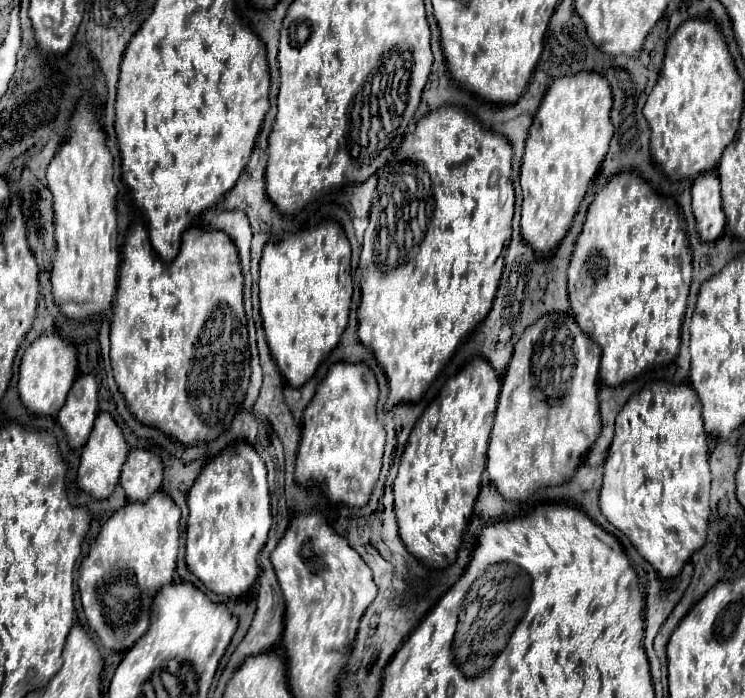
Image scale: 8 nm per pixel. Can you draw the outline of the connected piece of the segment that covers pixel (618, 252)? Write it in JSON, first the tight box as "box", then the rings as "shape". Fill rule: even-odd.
{"box":[569,172,691,386],"shape":[[[621,172],[617,176],[613,176],[609,180],[609,184],[595,196],[593,204],[589,206],[585,224],[583,224],[583,232],[577,238],[573,256],[571,256],[571,264],[569,264],[569,300],[571,300],[571,310],[575,316],[575,322],[579,324],[579,328],[591,338],[595,340],[603,354],[601,354],[601,366],[599,366],[599,376],[603,386],[619,386],[627,380],[633,380],[635,376],[639,376],[645,368],[653,366],[653,364],[671,364],[677,354],[679,354],[679,344],[681,344],[681,322],[683,322],[683,314],[687,310],[687,298],[689,298],[689,286],[691,286],[691,254],[689,254],[689,246],[687,246],[687,236],[685,236],[685,220],[679,214],[675,204],[667,204],[665,198],[657,196],[651,186],[635,172]]]}

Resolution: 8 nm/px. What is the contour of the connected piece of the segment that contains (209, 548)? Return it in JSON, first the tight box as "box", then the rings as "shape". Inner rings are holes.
{"box":[185,442,271,598],"shape":[[[247,442],[227,448],[213,458],[195,480],[187,496],[187,544],[185,564],[207,590],[227,598],[243,598],[253,592],[259,576],[259,552],[271,528],[271,504],[263,458]]]}

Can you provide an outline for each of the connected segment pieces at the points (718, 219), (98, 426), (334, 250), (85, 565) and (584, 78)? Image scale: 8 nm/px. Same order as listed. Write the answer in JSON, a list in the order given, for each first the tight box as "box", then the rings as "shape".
[{"box":[693,172,725,242],"shape":[[[709,172],[707,176],[701,174],[695,178],[693,188],[693,216],[697,222],[697,232],[701,242],[715,242],[725,228],[725,214],[721,206],[719,194],[719,178],[717,174]]]},{"box":[77,412,129,500],"shape":[[[107,412],[99,414],[93,426],[93,432],[81,452],[81,464],[77,470],[77,488],[91,494],[95,500],[107,500],[113,494],[115,484],[119,482],[119,474],[127,460],[127,454],[129,454],[129,446],[119,426],[115,424],[115,420]]]},{"box":[259,222,351,388],"shape":[[[325,222],[315,228],[301,230],[283,242],[269,242],[265,246],[259,270],[263,330],[267,336],[271,356],[291,388],[301,388],[309,378],[313,378],[321,360],[339,344],[339,338],[347,326],[351,294],[351,246],[339,224]]]},{"box":[79,492,179,652],"shape":[[[155,492],[147,502],[125,504],[117,510],[101,528],[99,536],[91,544],[87,558],[79,566],[79,594],[87,628],[97,640],[111,652],[127,652],[147,630],[151,602],[159,588],[175,580],[175,560],[179,548],[179,506],[165,494]]]},{"box":[521,72,613,256],"shape":[[[581,72],[575,76],[565,76],[553,80],[547,90],[539,112],[533,118],[529,128],[529,138],[521,164],[521,188],[523,188],[523,206],[521,206],[521,236],[537,252],[537,256],[549,256],[557,250],[557,244],[569,232],[575,214],[589,190],[589,184],[595,180],[601,162],[607,154],[609,142],[613,138],[611,124],[611,88],[609,82],[599,74]]]}]

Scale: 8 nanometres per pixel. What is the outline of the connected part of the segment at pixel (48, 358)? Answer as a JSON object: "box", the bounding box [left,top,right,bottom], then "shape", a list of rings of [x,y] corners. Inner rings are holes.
{"box":[19,332,77,416],"shape":[[[57,332],[39,336],[23,354],[21,366],[19,366],[19,398],[21,404],[39,416],[57,416],[61,406],[65,404],[67,392],[75,382],[77,374],[77,354],[75,346],[67,344]]]}

